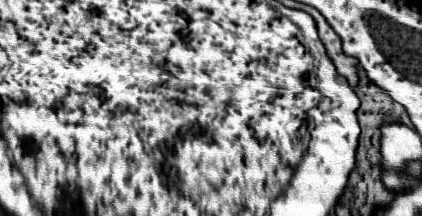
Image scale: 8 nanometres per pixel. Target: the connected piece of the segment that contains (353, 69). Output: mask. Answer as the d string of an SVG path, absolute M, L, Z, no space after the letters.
M342 52L342 54L340 54L340 60L334 60L334 58L332 58L332 62L334 62L334 66L336 66L336 72L338 72L340 76L346 76L346 80L350 82L350 86L356 88L356 84L358 84L358 60L354 60L352 56L346 56L346 54Z

